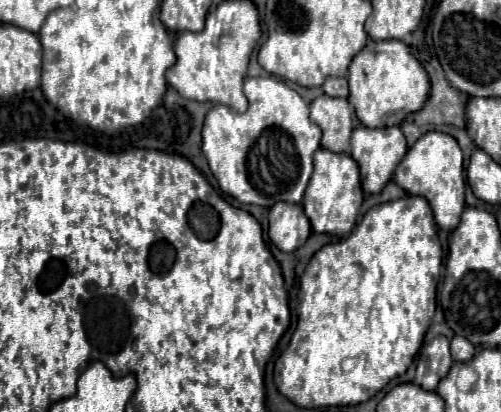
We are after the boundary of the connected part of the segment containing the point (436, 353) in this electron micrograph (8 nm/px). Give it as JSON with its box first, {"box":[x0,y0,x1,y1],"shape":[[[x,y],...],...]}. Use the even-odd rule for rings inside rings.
{"box":[415,336,453,390],"shape":[[[437,336],[419,352],[415,384],[421,384],[425,390],[435,390],[439,380],[447,376],[451,364],[453,360],[449,354],[449,340],[445,336]]]}

